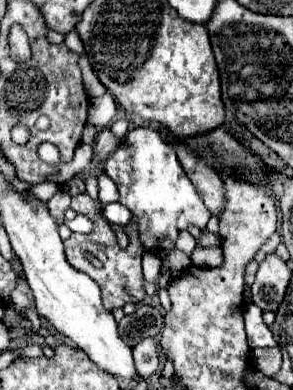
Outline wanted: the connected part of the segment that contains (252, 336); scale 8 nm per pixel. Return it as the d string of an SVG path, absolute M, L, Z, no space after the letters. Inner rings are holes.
M247 304L247 308L245 308L245 328L247 328L247 342L249 342L251 350L259 348L259 344L277 346L271 330L263 322L263 312L259 310L259 306Z

